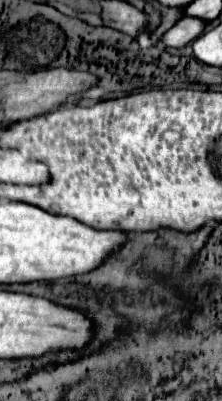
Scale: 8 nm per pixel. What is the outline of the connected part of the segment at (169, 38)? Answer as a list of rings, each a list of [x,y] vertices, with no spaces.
[[[182,17],[170,31],[166,31],[160,39],[160,43],[164,47],[184,47],[186,43],[190,43],[192,39],[196,39],[202,29],[204,29],[206,21],[202,19],[194,19],[194,17]]]

